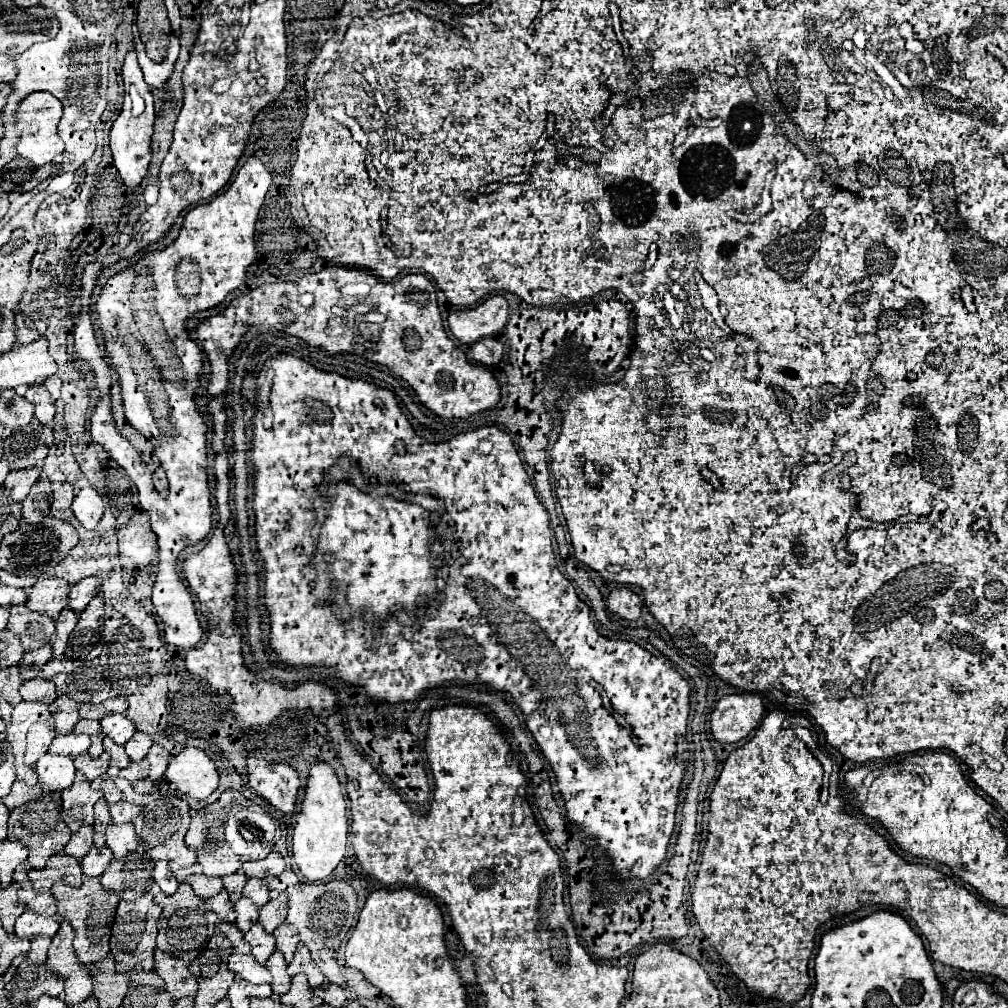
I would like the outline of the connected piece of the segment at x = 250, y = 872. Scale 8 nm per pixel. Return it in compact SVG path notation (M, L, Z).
M272 851L268 857L254 861L254 863L244 863L242 865L246 877L258 877L258 879L270 879L276 877L284 871L284 859L280 853Z

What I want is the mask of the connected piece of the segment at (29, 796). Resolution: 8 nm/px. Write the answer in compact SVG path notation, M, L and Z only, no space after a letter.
M16 781L16 783L12 785L12 791L8 793L8 797L6 797L6 799L2 799L2 803L12 811L12 809L16 809L16 807L26 805L28 801L32 801L38 793L42 793L42 789L40 789L40 787L28 787L26 783Z

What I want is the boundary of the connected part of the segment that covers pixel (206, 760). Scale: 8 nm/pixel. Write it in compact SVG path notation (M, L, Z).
M186 747L174 755L168 763L164 779L176 785L176 789L192 799L208 799L218 787L218 773L210 757L196 747Z

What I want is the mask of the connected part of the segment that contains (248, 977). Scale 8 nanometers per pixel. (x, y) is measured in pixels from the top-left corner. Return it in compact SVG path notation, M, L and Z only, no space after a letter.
M230 955L228 959L228 969L238 977L248 983L270 983L270 971L256 963L252 955Z

